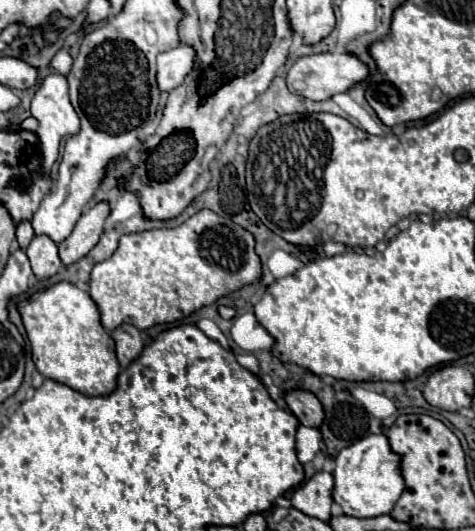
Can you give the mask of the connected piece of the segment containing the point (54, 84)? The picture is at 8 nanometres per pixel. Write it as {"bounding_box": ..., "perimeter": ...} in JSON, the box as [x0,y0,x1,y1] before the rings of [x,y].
{"bounding_box":[31,73,79,173],"perimeter":[[[53,73],[49,77],[43,79],[41,87],[37,89],[35,97],[31,99],[31,115],[39,121],[39,129],[37,129],[37,137],[41,141],[41,155],[43,155],[43,173],[51,171],[51,165],[55,163],[57,155],[59,155],[59,145],[61,139],[67,135],[75,135],[79,133],[79,115],[75,113],[71,101],[69,101],[69,91],[67,91],[67,79],[59,73]]]}

